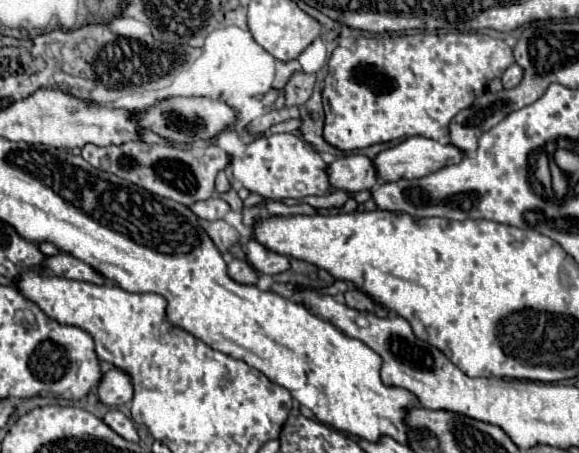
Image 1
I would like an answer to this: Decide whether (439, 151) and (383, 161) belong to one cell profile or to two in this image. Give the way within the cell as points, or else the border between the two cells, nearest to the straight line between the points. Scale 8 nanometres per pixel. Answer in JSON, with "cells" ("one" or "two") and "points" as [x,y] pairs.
{"cells":"one","points":[[411,149]]}

